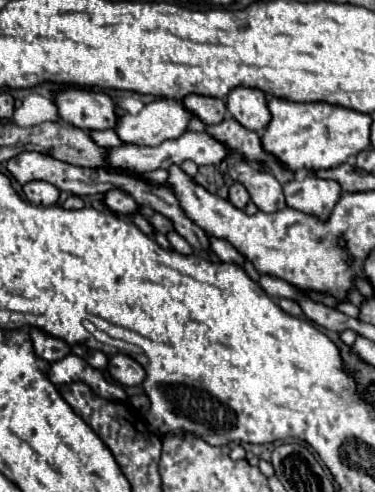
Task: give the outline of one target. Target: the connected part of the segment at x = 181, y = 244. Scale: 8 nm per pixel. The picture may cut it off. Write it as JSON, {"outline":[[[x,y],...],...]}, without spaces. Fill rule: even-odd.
{"outline":[[[171,230],[171,234],[167,234],[167,240],[169,240],[169,244],[171,244],[177,252],[181,252],[181,254],[191,254],[191,252],[193,252],[191,244],[189,244],[183,236],[175,234],[175,230]]]}

